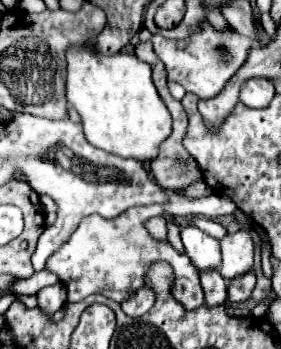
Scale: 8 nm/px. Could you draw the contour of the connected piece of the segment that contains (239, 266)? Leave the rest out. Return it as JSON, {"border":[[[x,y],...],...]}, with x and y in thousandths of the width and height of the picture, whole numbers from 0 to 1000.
{"border":[[[854,656],[847,668],[811,668],[790,691],[790,765],[783,788],[797,799],[833,799],[840,788],[868,788],[897,771],[904,754],[904,691],[883,656]]]}

